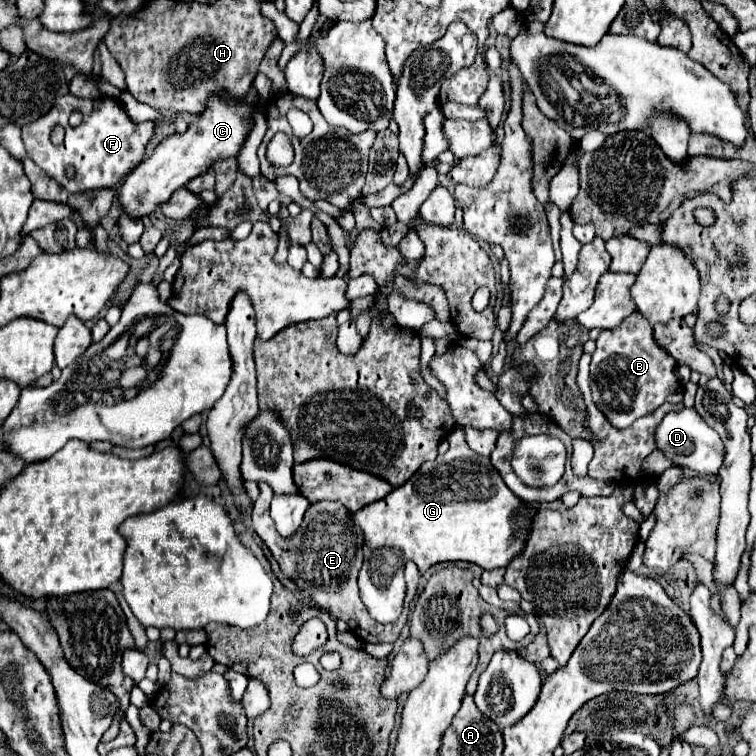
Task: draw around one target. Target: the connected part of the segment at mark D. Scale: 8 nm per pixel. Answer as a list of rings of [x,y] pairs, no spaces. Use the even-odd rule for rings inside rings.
[[[681,409],[681,411],[669,411],[663,421],[657,425],[655,431],[655,447],[673,461],[673,465],[687,467],[699,475],[703,473],[717,473],[719,465],[723,463],[725,449],[721,443],[721,437],[717,431],[713,431],[695,409]]]

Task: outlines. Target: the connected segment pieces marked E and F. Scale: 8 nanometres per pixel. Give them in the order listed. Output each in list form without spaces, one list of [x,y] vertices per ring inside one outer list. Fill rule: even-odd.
[[[259,483],[259,489],[261,489],[261,495],[253,505],[251,527],[273,553],[275,561],[281,567],[281,573],[295,583],[297,593],[303,597],[311,597],[317,603],[317,607],[325,609],[335,619],[345,621],[349,625],[349,629],[363,643],[383,643],[383,641],[395,643],[395,639],[399,637],[401,629],[407,623],[410,612],[409,604],[415,597],[417,583],[421,577],[417,565],[415,563],[405,565],[407,597],[405,597],[403,615],[395,623],[389,623],[389,625],[377,623],[367,615],[367,611],[359,599],[357,573],[363,563],[363,533],[359,527],[353,527],[353,517],[347,511],[347,507],[343,507],[341,503],[335,503],[335,501],[317,501],[317,503],[309,505],[309,509],[303,517],[303,527],[299,527],[297,533],[291,537],[281,537],[269,515],[269,501],[273,497],[273,489],[267,483]]]
[[[63,95],[61,99],[57,99],[57,103],[51,107],[47,115],[25,125],[21,131],[27,157],[33,159],[47,175],[51,175],[67,191],[91,191],[101,187],[115,189],[117,181],[125,173],[129,173],[129,169],[139,165],[145,145],[153,135],[153,123],[145,121],[141,125],[135,125],[127,117],[123,105],[113,99],[89,101],[89,99],[77,99],[73,95]],[[73,111],[79,111],[83,115],[83,123],[75,129],[71,129],[67,123]],[[57,125],[65,129],[65,141],[61,145],[53,145],[49,139],[51,131]],[[69,165],[75,169],[73,177],[67,177]]]

